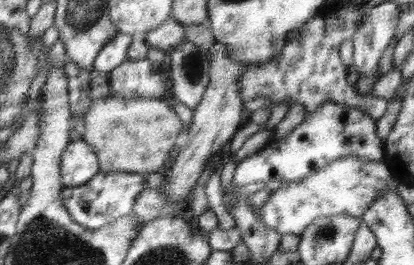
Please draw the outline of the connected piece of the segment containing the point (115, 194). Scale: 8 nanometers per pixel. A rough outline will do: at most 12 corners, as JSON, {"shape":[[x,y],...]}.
{"shape":[[100,172],[60,196],[75,223],[99,229],[132,212],[145,174]]}

